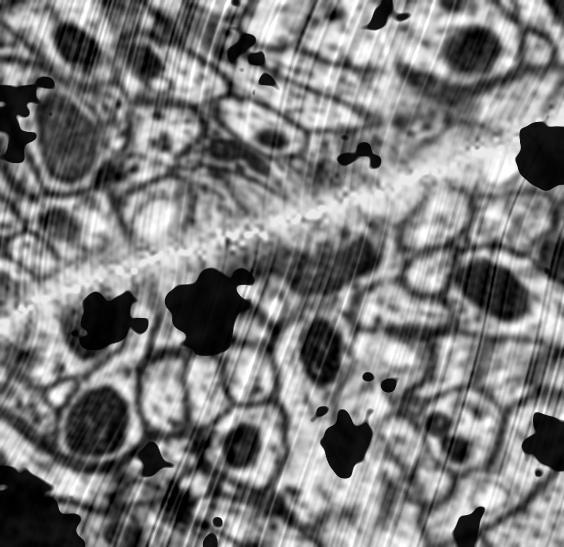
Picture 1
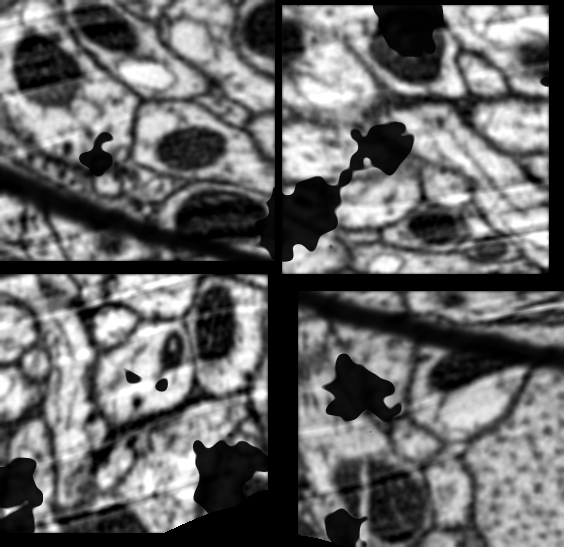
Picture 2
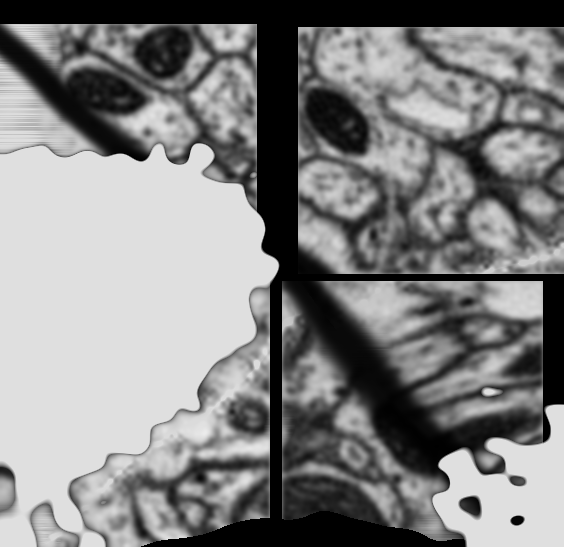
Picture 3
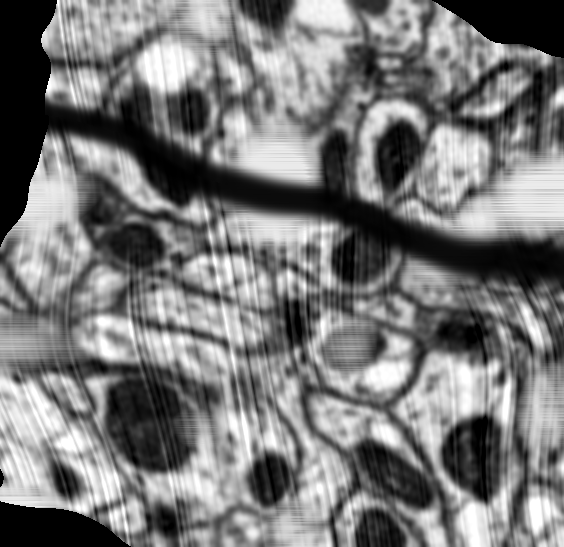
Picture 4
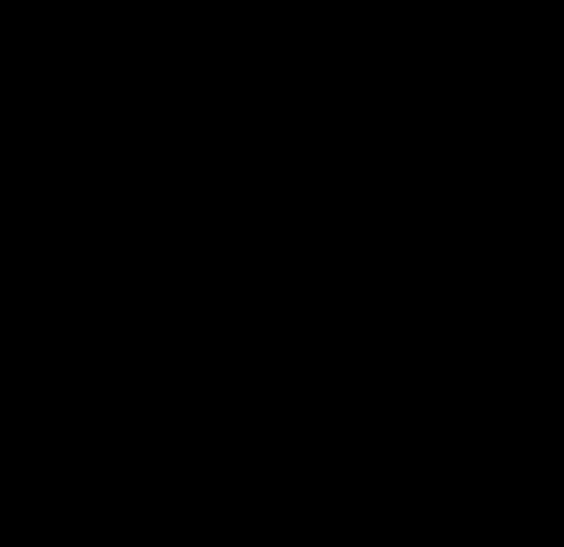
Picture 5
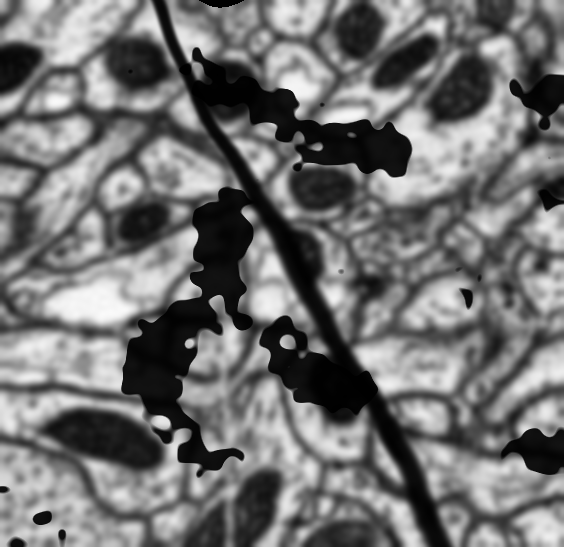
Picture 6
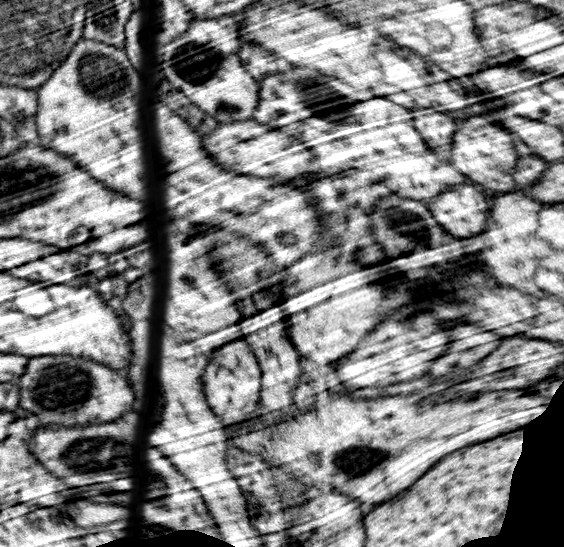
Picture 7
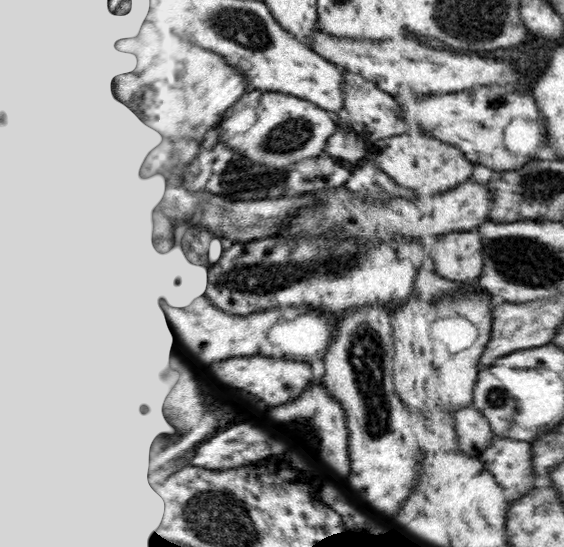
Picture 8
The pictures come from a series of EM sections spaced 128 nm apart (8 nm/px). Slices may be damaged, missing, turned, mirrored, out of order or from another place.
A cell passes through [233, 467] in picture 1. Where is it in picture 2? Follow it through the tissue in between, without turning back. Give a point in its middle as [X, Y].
[226, 331]

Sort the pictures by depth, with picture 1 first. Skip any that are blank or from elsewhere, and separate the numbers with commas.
1, 8, 4, 2, 6, 3, 7

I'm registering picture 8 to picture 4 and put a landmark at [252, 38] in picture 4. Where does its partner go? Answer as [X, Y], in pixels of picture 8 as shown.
[469, 473]

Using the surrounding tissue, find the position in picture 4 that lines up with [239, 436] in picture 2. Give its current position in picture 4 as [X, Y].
[391, 70]

